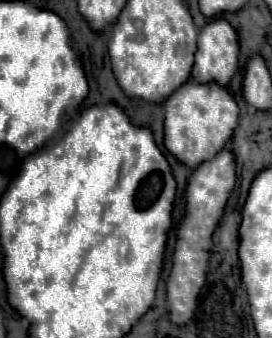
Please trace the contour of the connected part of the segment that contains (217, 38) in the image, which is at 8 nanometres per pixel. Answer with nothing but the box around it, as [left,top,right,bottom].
[192,19,238,87]

